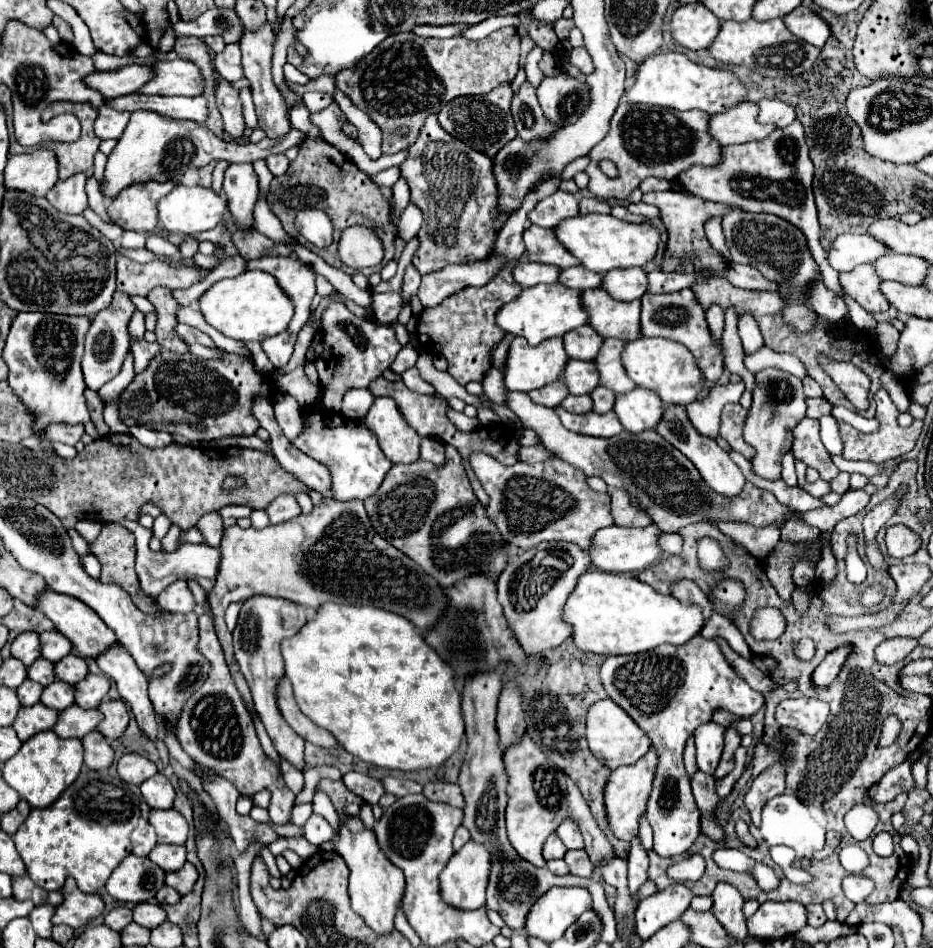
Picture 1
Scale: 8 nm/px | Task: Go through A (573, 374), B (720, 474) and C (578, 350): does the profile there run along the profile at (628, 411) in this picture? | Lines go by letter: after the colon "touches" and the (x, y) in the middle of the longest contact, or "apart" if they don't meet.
A: apart
B: touches (659, 417)
C: apart

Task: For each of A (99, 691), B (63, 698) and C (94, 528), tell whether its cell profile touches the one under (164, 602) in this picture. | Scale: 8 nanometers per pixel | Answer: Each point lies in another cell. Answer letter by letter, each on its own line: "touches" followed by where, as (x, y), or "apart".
A: apart
B: apart
C: apart

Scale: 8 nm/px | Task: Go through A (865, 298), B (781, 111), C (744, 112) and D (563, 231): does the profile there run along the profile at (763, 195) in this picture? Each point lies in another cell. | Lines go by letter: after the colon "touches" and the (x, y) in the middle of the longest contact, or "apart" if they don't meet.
A: touches (839, 283)
B: touches (786, 126)
C: touches (749, 141)
D: apart

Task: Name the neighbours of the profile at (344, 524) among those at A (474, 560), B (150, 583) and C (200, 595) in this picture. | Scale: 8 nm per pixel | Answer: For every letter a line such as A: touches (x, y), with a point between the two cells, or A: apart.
A: touches (398, 549)
B: touches (216, 570)
C: touches (207, 603)

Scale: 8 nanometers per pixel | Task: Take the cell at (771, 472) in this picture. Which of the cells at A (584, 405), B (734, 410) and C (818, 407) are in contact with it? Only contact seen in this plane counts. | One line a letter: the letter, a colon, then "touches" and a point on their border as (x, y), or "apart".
A: apart
B: touches (744, 438)
C: touches (806, 406)

